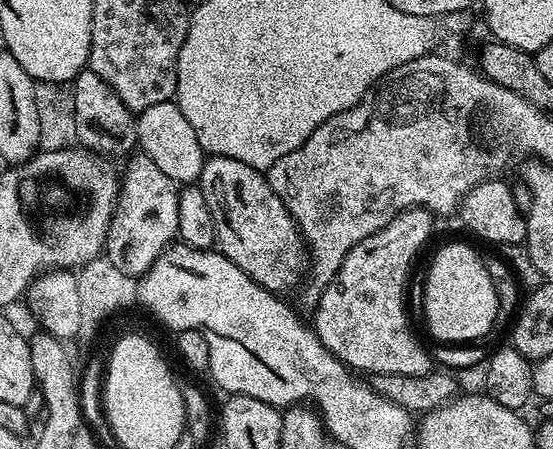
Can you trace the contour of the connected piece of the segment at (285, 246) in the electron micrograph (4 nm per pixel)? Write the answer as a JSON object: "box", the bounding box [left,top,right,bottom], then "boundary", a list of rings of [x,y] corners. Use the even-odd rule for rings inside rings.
{"box":[196,156,308,296],"boundary":[[[210,156],[205,159],[196,185],[208,200],[216,242],[224,257],[273,294],[286,296],[289,290],[303,285],[308,273],[308,247],[294,217],[280,196],[272,192],[263,171],[228,156]]]}

